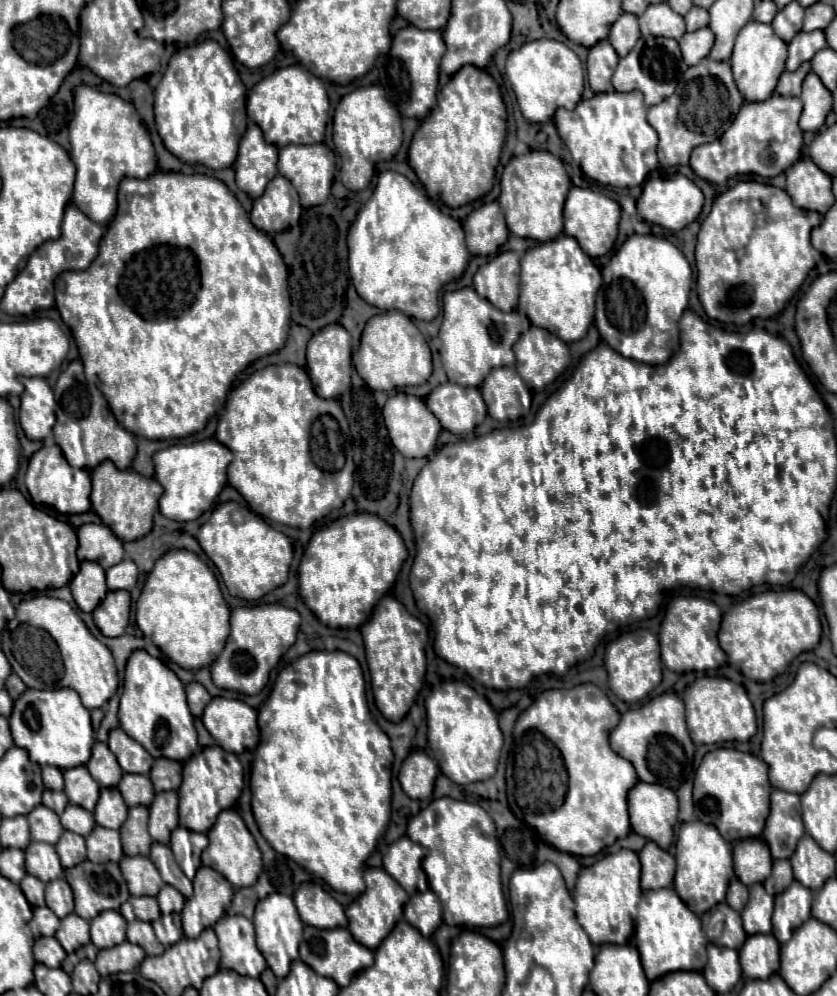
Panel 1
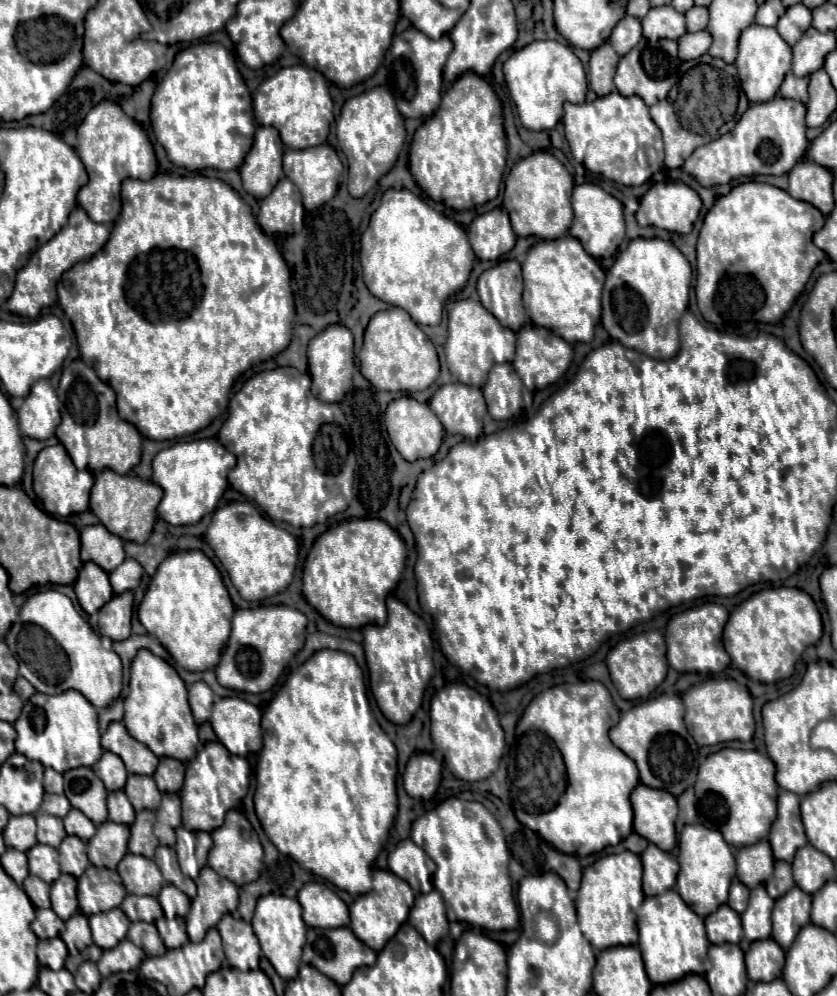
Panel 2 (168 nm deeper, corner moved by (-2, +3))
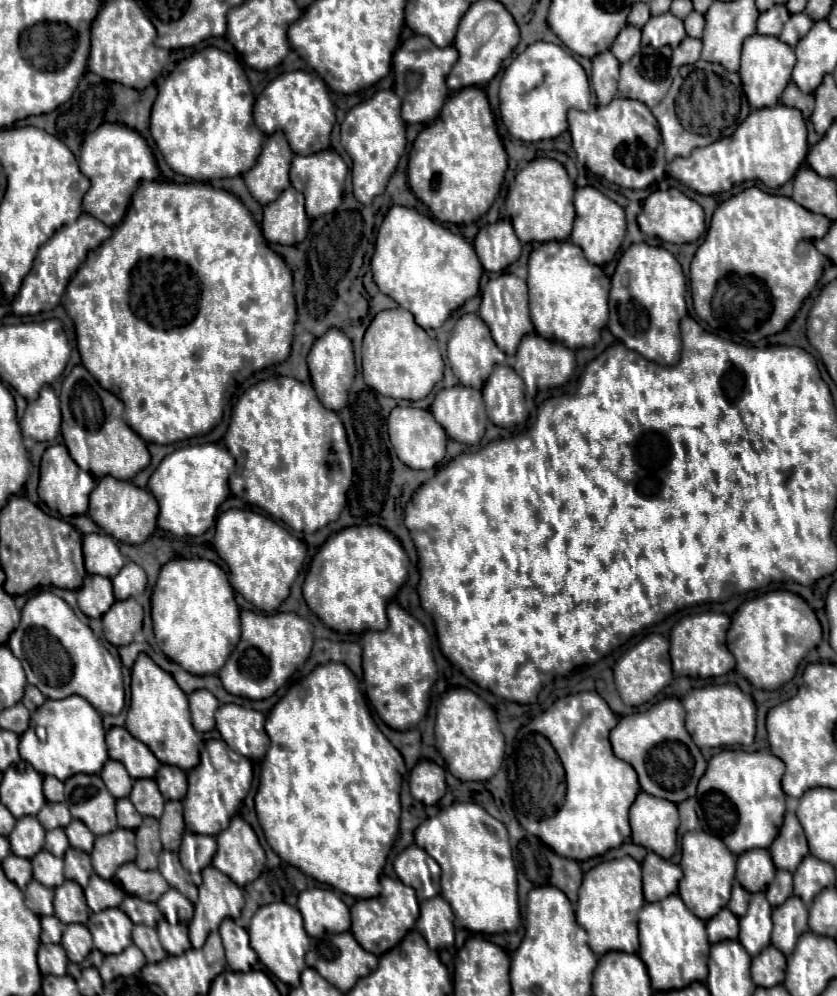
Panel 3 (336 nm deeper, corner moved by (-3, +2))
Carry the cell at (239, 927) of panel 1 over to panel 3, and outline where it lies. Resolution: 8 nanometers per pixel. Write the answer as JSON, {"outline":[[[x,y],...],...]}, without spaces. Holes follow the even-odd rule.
{"outline":[[[227,918],[219,926],[219,934],[223,938],[223,946],[225,946],[229,968],[237,970],[237,972],[253,970],[259,960],[257,960],[255,950],[249,946],[247,930],[237,926],[231,918]]]}

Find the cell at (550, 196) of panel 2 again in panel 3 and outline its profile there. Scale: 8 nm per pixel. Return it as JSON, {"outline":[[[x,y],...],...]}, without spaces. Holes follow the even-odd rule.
{"outline":[[[537,158],[519,170],[507,198],[507,212],[511,216],[517,238],[523,244],[565,240],[571,234],[575,220],[573,192],[575,184],[569,180],[565,168],[557,160]]]}

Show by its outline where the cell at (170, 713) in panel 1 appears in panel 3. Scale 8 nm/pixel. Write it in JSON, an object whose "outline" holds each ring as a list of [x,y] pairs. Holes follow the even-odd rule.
{"outline":[[[139,654],[131,678],[131,704],[127,710],[125,728],[141,740],[163,764],[173,764],[185,772],[199,764],[199,734],[189,716],[187,694],[177,686],[173,676],[161,670],[147,654]]]}

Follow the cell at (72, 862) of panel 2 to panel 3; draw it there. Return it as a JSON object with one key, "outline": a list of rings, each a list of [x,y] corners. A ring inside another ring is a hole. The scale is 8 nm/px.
{"outline":[[[69,848],[65,852],[63,860],[65,860],[65,878],[73,880],[85,888],[85,884],[89,882],[89,876],[93,874],[89,854],[81,852],[77,848]]]}

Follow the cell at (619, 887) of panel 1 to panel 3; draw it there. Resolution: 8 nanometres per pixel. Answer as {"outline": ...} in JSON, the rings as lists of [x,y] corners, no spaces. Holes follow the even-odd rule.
{"outline":[[[625,856],[591,868],[579,888],[579,902],[575,908],[577,924],[589,934],[589,948],[599,956],[611,950],[637,952],[637,912],[643,904],[641,866],[637,860]]]}

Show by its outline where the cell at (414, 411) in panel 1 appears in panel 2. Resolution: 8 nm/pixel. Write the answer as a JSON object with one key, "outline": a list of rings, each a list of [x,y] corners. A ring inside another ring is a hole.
{"outline":[[[408,395],[394,399],[388,409],[386,409],[386,429],[390,435],[390,441],[394,443],[396,451],[406,459],[406,461],[416,461],[416,459],[426,459],[438,453],[442,437],[444,437],[444,427],[436,419],[434,411],[428,407],[428,403],[420,403]]]}

